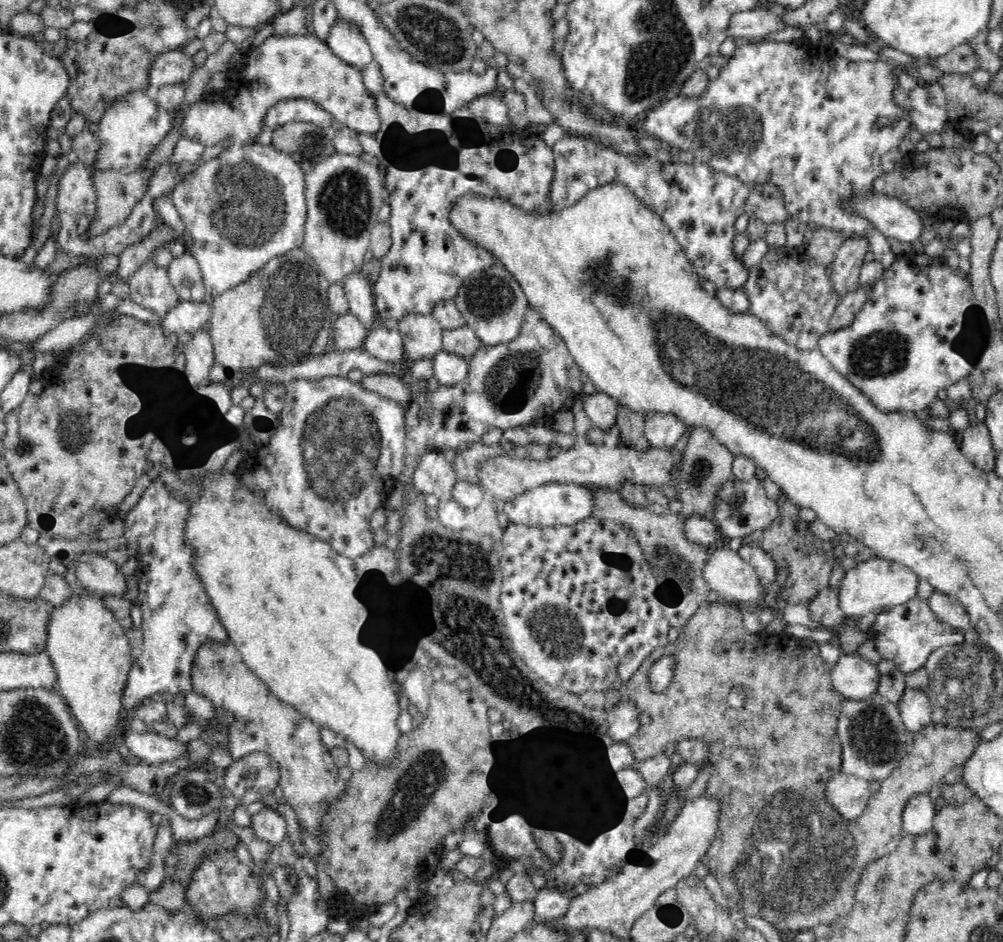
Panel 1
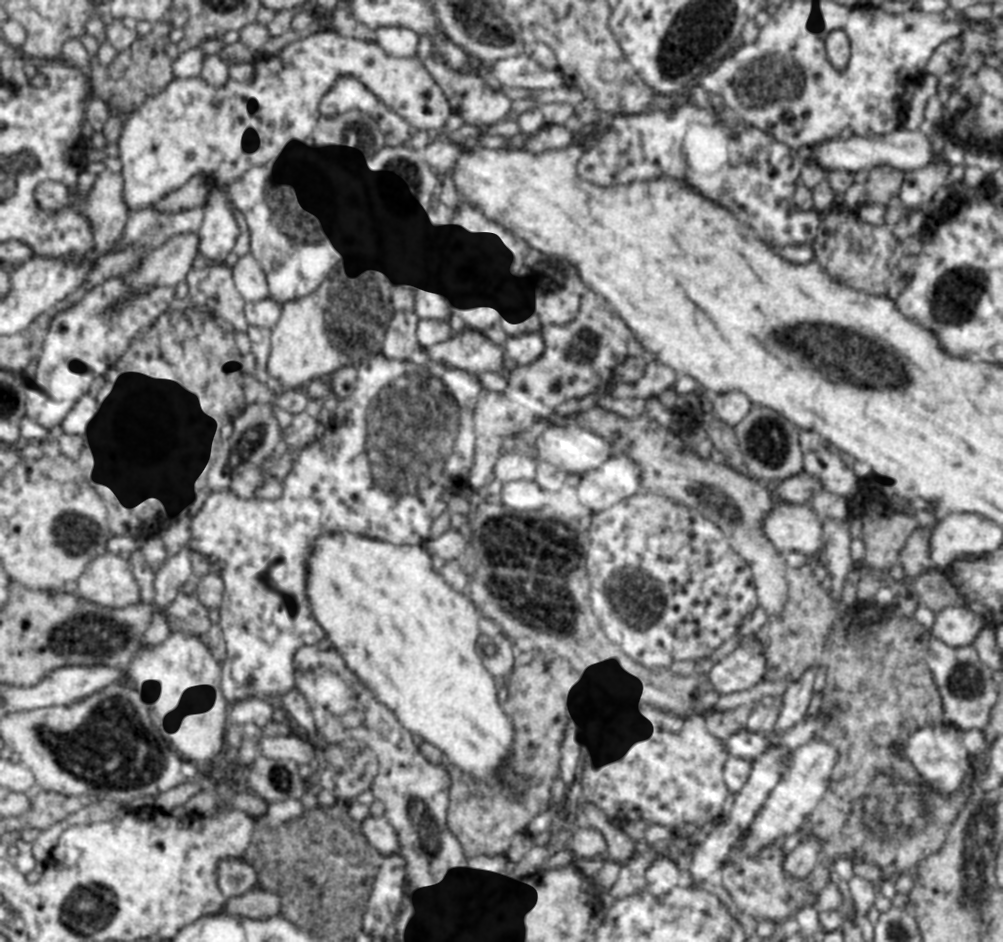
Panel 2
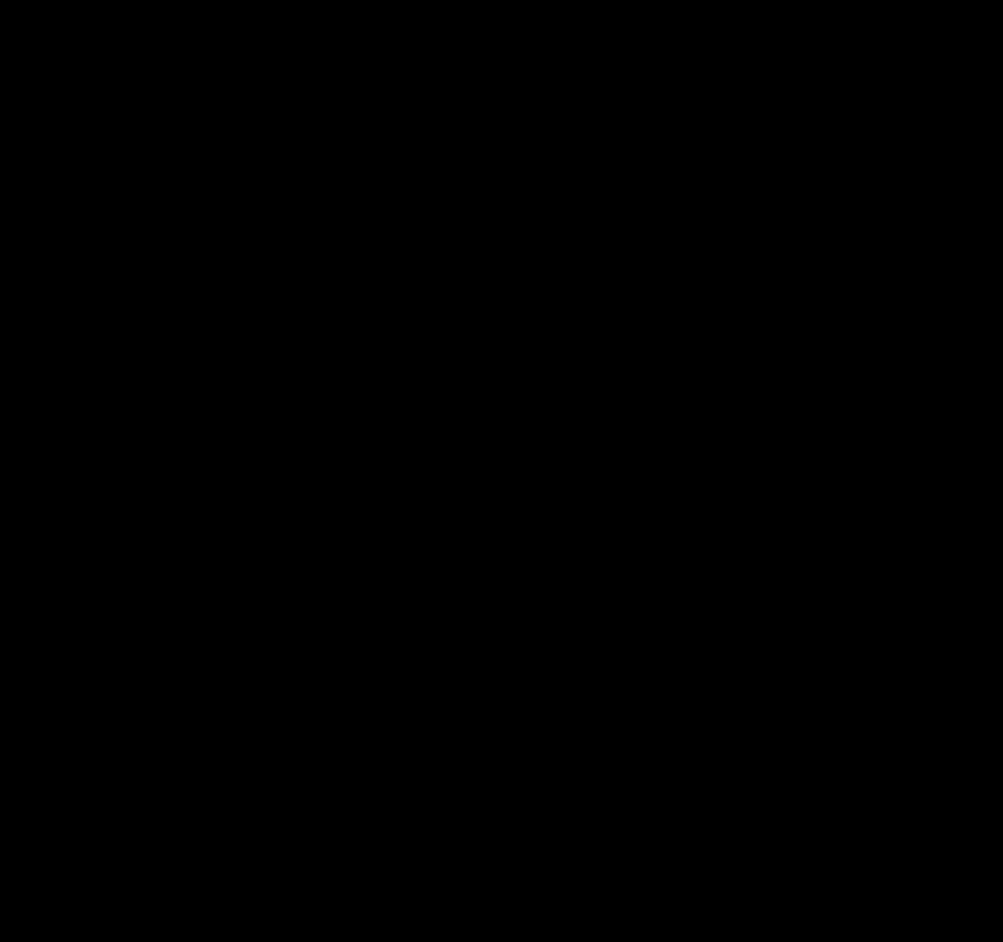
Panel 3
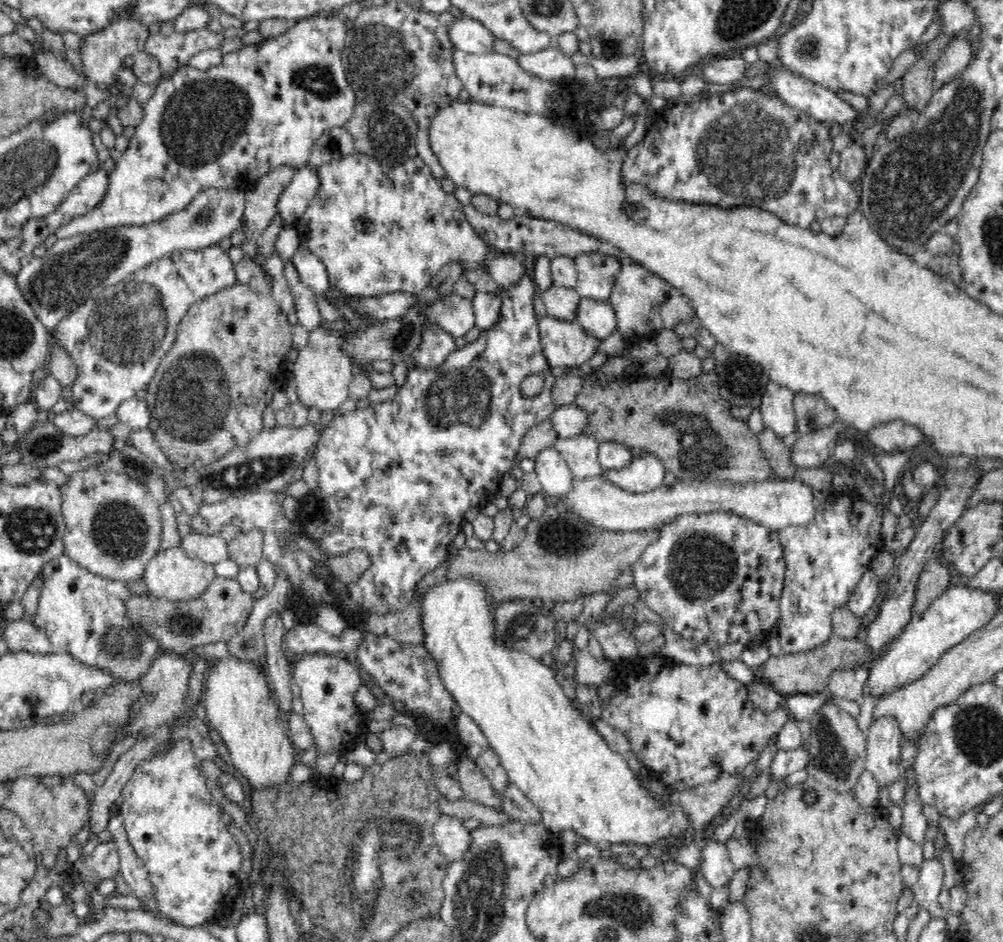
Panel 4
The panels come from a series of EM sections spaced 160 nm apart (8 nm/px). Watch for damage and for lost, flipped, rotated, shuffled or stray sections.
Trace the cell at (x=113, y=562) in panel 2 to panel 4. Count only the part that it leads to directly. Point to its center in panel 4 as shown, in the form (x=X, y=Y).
(x=170, y=574)

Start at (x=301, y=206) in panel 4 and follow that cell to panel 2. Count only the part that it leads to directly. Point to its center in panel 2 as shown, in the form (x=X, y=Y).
(x=219, y=232)

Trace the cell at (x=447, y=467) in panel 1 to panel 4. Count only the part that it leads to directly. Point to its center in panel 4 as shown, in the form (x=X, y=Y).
(x=581, y=452)

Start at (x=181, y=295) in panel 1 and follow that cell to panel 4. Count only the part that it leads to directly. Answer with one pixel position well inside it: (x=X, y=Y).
(x=312, y=270)

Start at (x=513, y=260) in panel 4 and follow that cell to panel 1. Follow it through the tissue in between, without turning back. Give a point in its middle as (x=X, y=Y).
(x=422, y=335)

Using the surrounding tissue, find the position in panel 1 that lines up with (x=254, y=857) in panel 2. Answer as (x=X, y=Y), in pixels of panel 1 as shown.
(x=155, y=858)

